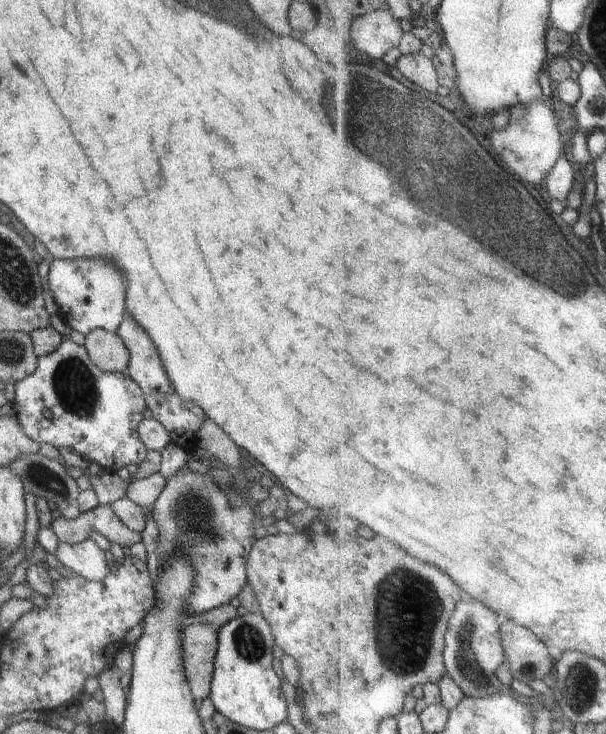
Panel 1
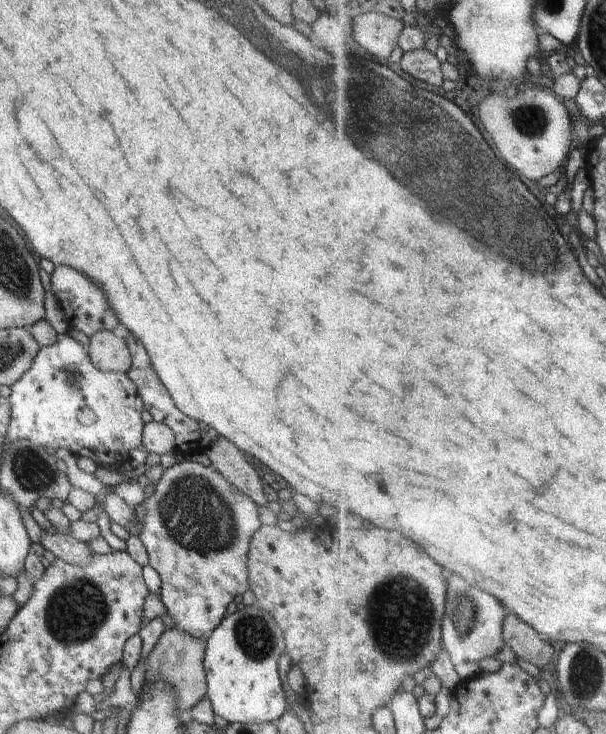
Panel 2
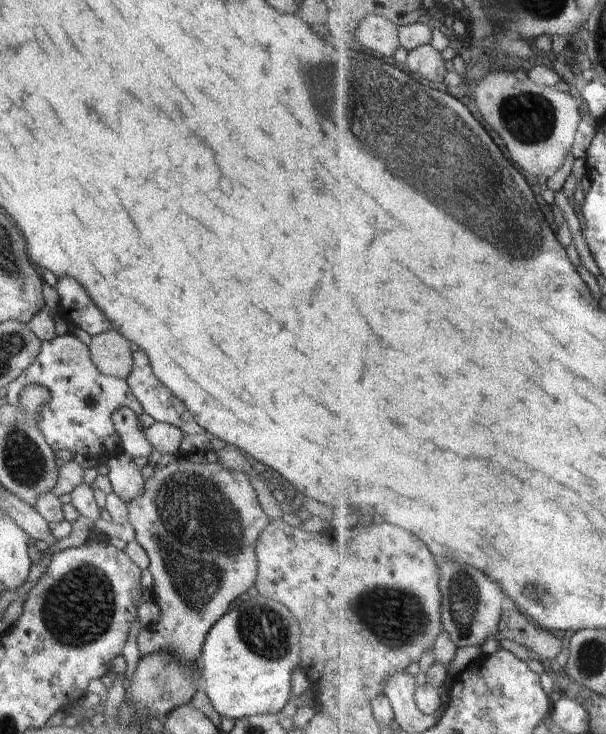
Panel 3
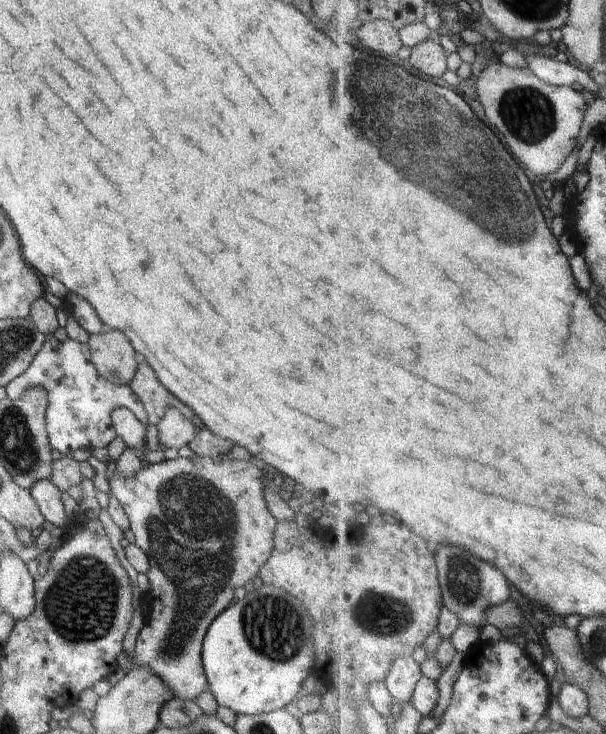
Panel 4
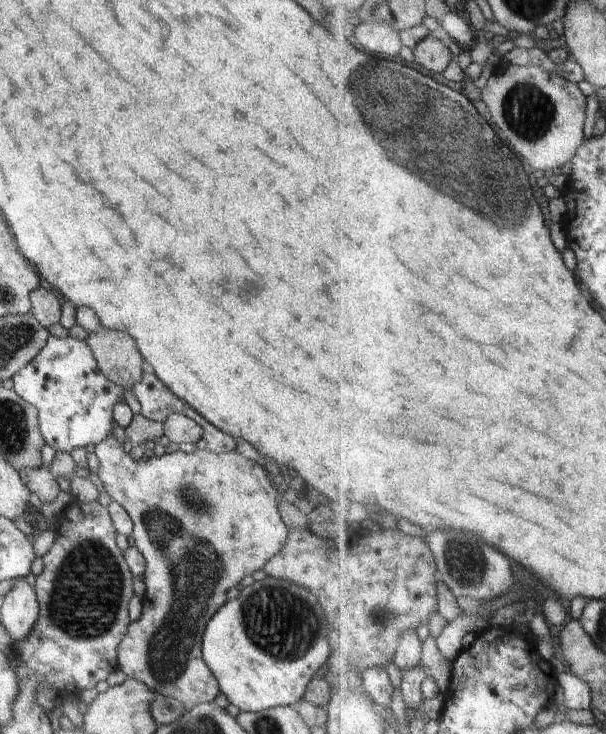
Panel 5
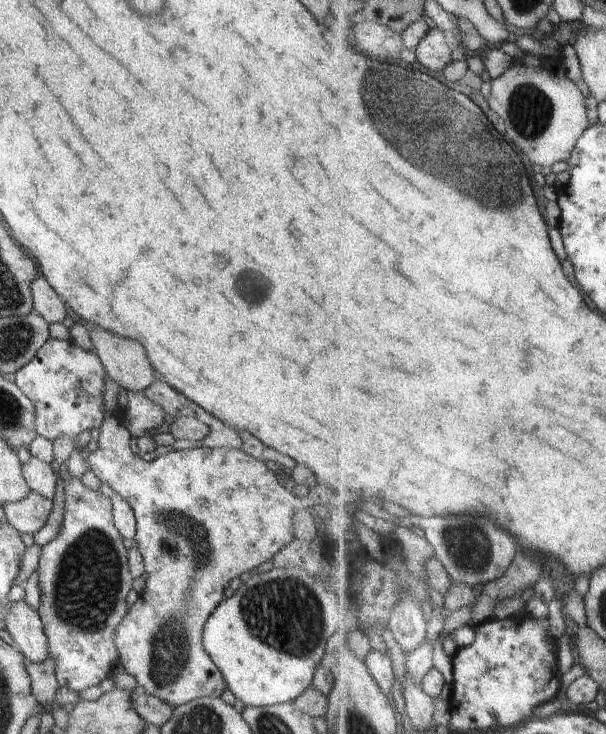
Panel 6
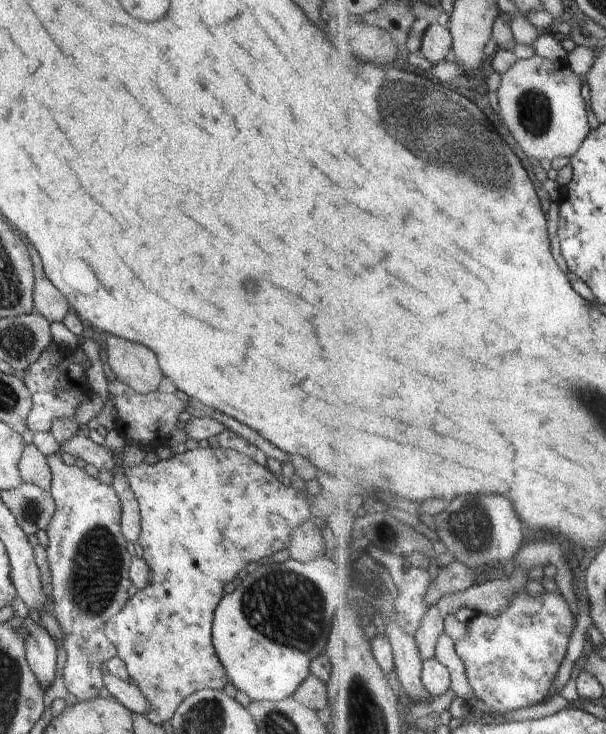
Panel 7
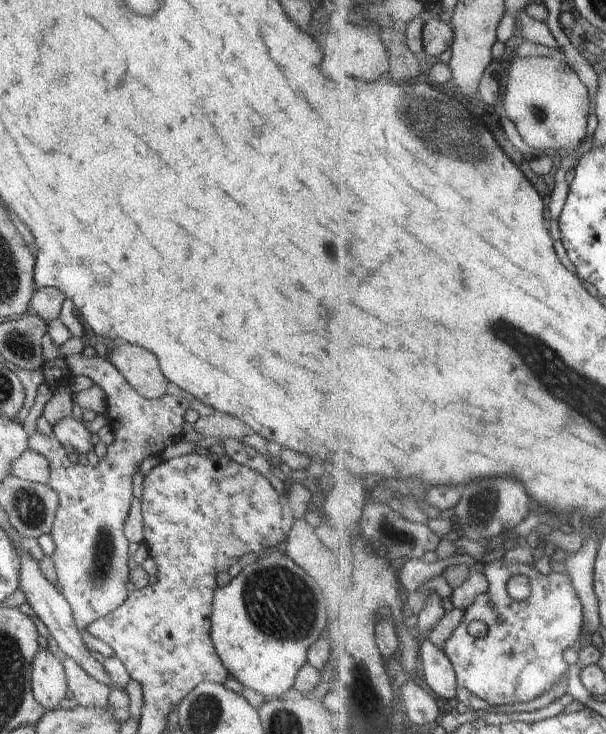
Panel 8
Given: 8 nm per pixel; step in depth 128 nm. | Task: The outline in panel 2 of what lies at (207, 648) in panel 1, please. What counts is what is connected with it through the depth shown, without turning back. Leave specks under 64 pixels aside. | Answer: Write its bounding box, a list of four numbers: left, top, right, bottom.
[145,629,207,710]

